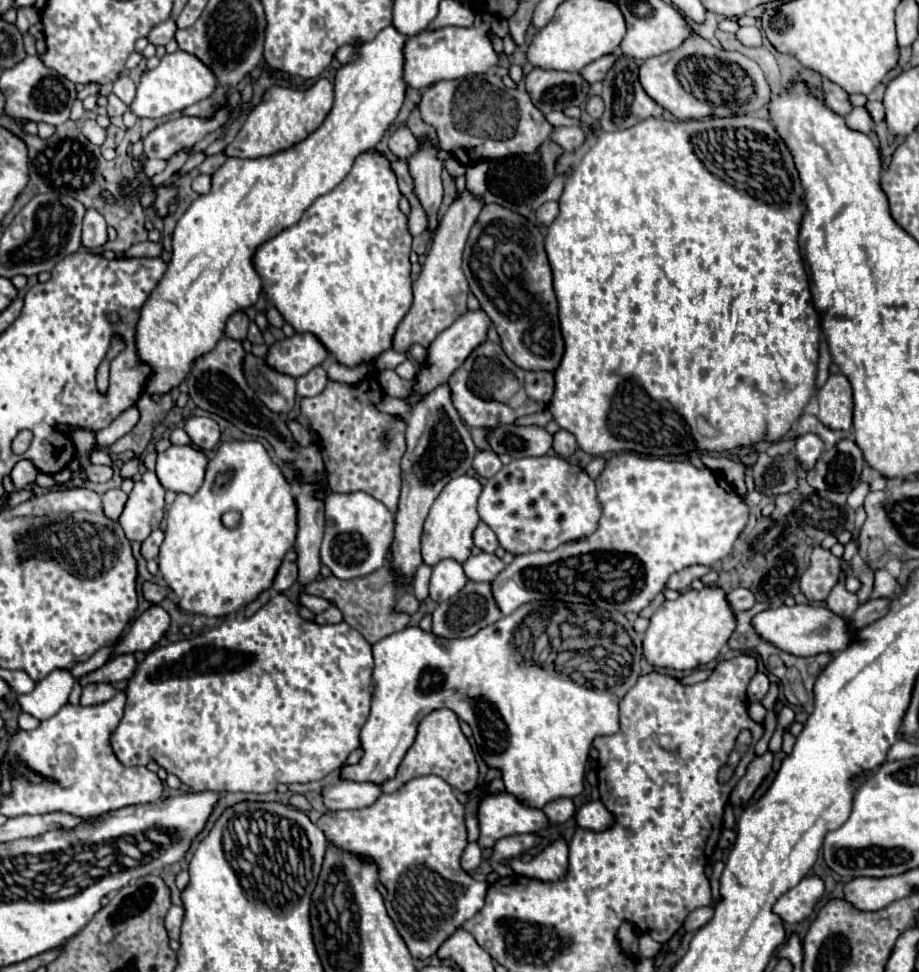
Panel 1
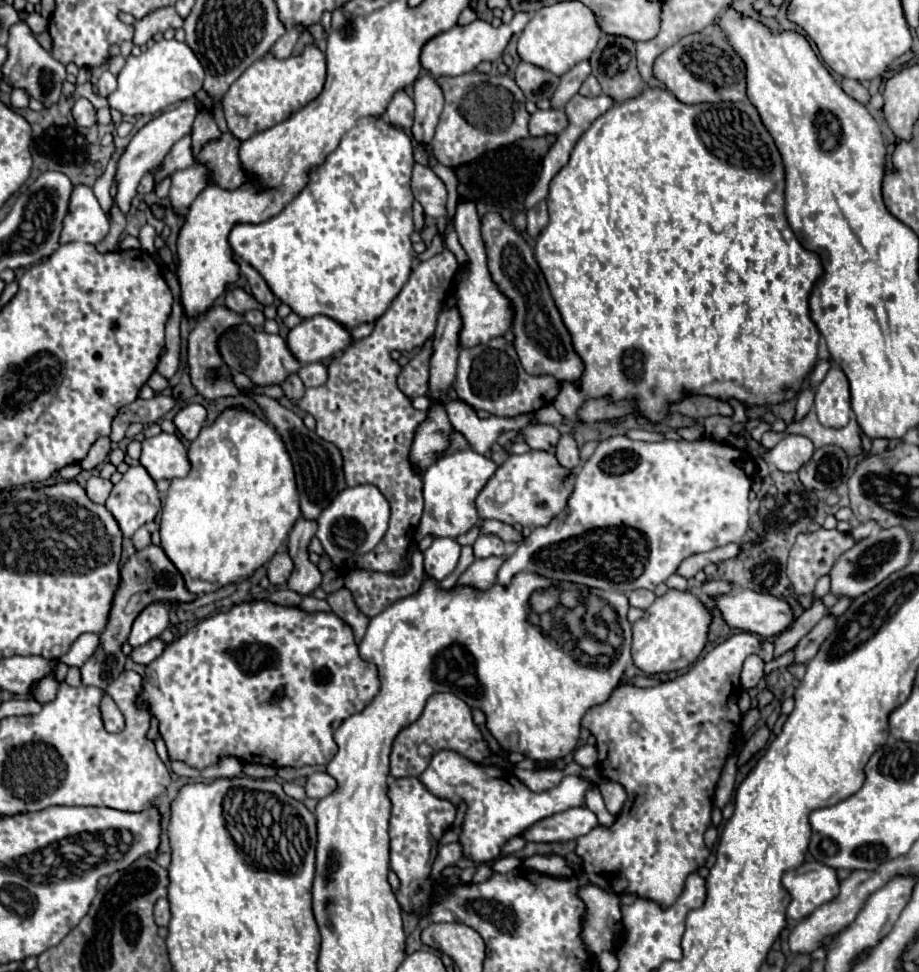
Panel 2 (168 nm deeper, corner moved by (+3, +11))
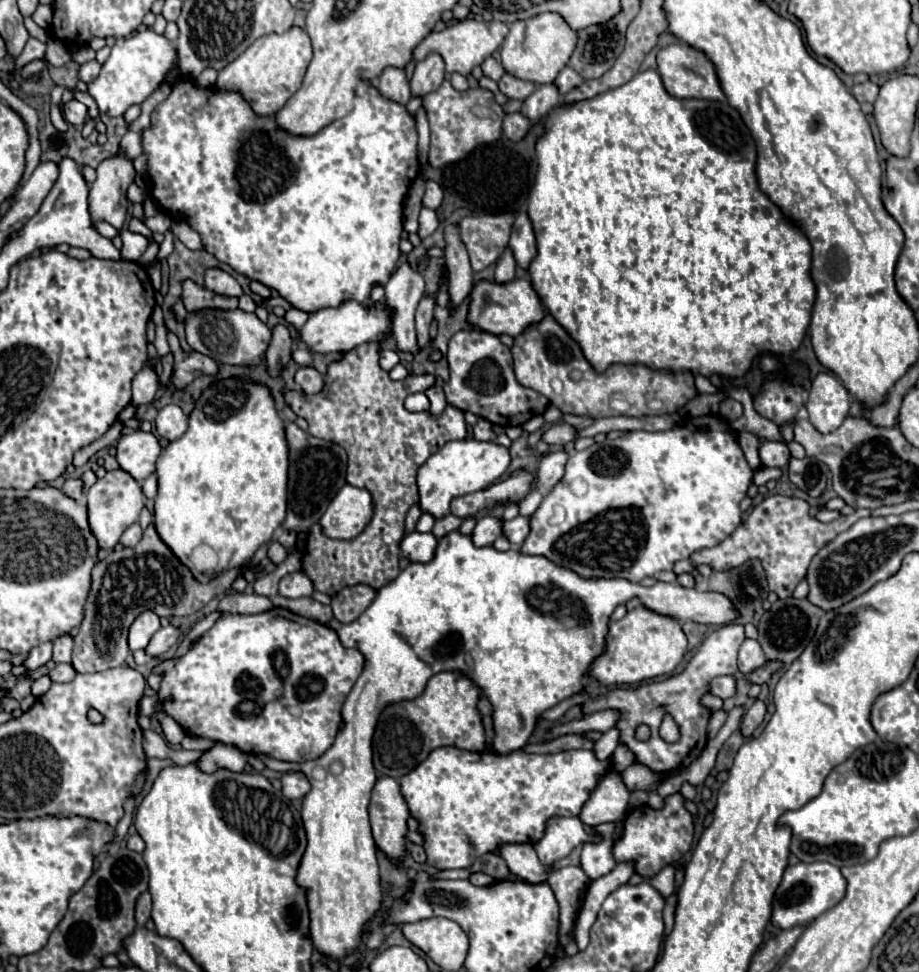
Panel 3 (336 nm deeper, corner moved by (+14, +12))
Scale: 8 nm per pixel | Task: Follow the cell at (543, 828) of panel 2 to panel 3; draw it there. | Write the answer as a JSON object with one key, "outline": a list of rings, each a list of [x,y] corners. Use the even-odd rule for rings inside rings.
{"outline":[[[551,817],[545,835],[533,843],[533,849],[537,849],[541,863],[551,867],[555,861],[567,857],[573,847],[585,843],[587,837],[579,817]]]}

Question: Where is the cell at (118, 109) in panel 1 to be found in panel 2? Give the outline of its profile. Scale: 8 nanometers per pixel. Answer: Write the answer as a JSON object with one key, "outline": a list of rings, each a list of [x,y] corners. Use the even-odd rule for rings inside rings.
{"outline":[[[104,70],[96,86],[98,86],[98,94],[106,98],[112,90],[116,90],[116,76],[114,76],[114,74],[110,74],[108,70]]]}

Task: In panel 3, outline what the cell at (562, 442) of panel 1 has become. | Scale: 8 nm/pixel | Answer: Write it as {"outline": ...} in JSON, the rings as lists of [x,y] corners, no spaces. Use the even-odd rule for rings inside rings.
{"outline":[[[561,449],[561,451],[549,451],[547,455],[543,455],[539,459],[539,481],[541,485],[549,491],[555,487],[555,483],[563,477],[563,471],[565,471],[565,463],[567,463],[567,453]]]}

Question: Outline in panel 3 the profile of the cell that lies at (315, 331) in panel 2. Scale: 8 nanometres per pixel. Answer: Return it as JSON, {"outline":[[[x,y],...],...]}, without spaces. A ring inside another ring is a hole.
{"outline":[[[347,301],[333,309],[319,309],[309,315],[307,323],[299,329],[299,339],[309,347],[311,353],[345,353],[353,347],[377,341],[385,331],[391,329],[391,313],[381,305],[361,305],[357,301]]]}

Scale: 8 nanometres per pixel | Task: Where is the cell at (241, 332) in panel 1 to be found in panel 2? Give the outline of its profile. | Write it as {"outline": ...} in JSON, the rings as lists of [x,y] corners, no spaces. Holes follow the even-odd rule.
{"outline":[[[234,288],[234,290],[228,290],[226,292],[226,298],[224,298],[224,304],[230,308],[230,310],[236,310],[238,314],[244,314],[252,308],[262,308],[262,304],[256,302],[254,296],[250,296],[248,292],[244,292],[242,288]]]}

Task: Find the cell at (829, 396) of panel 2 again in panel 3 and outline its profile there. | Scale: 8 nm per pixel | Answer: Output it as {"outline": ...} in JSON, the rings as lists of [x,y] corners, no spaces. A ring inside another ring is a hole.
{"outline":[[[819,373],[805,403],[811,425],[821,433],[835,431],[849,413],[849,391],[833,373]]]}

